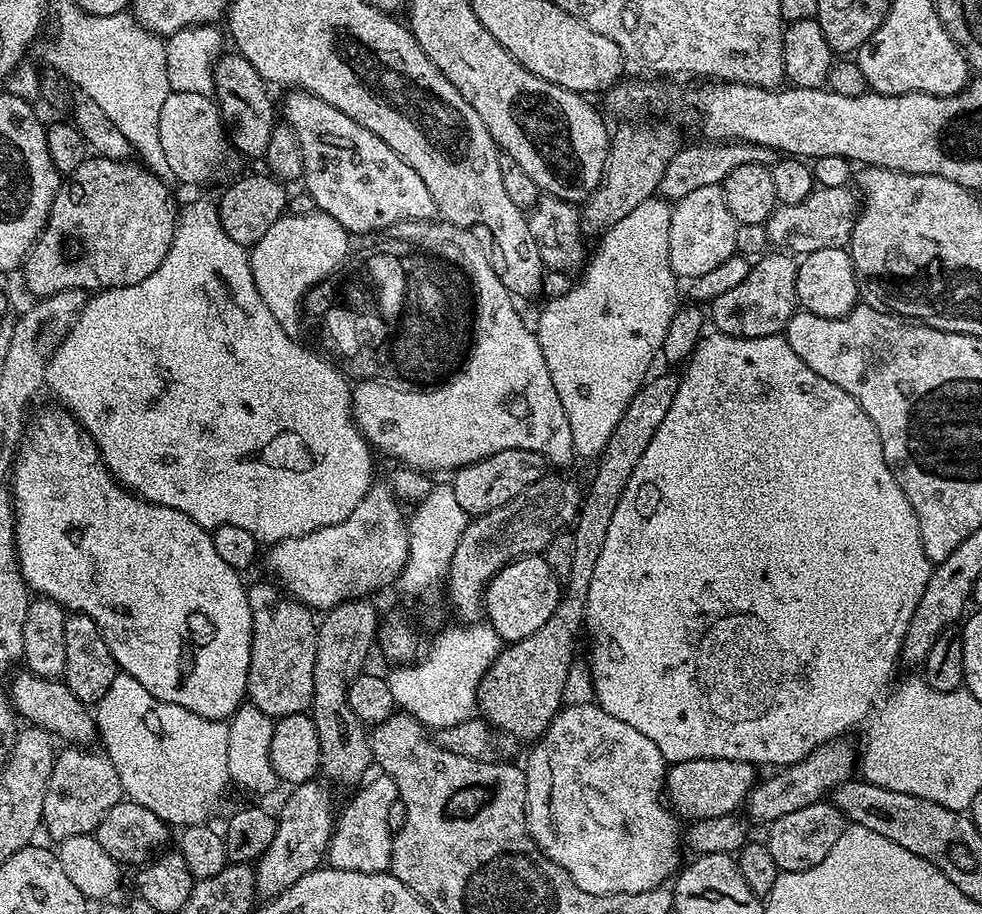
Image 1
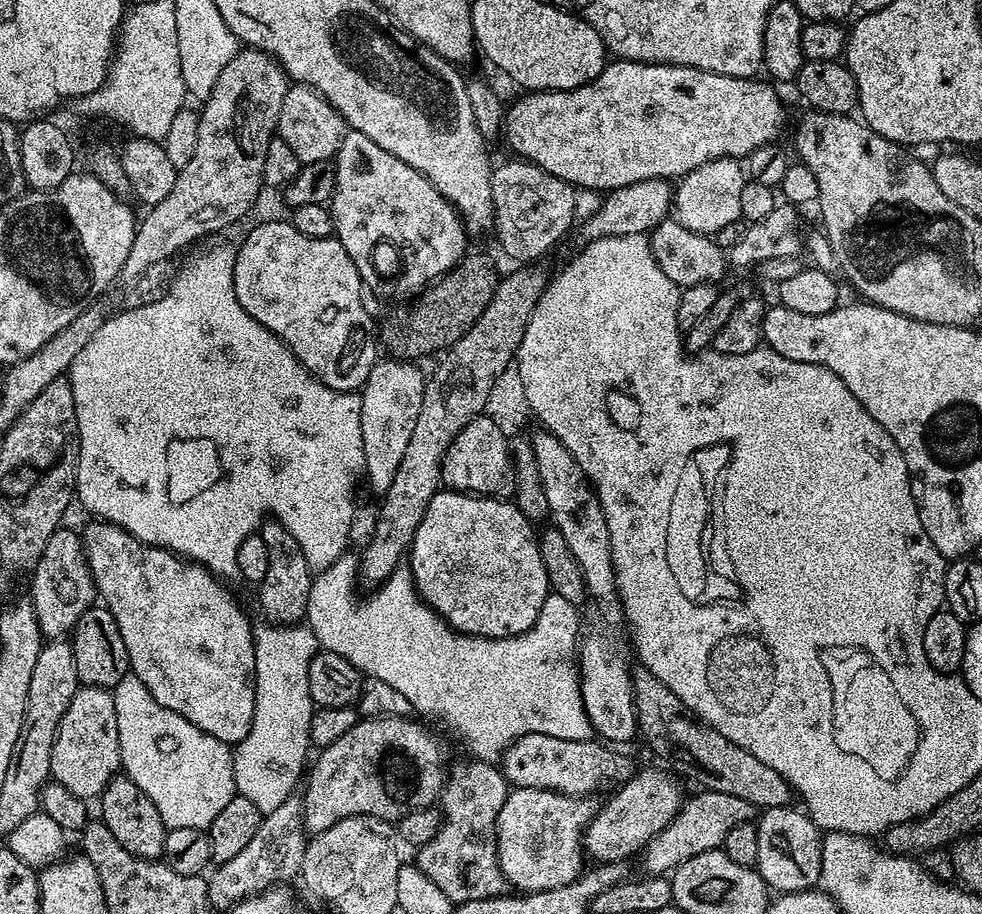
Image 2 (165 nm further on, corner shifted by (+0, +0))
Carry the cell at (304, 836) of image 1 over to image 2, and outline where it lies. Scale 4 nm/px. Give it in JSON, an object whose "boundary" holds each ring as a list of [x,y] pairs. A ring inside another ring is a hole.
{"boundary":[[[406,716],[360,718],[354,727],[342,734],[342,738],[338,738],[338,742],[330,742],[330,746],[319,749],[320,757],[311,761],[303,785],[305,788],[302,788],[304,831],[308,834],[325,832],[334,826],[334,822],[351,816],[373,816],[379,820],[399,822],[414,810],[433,807],[446,783],[444,748],[439,738],[419,722],[419,719]]]}

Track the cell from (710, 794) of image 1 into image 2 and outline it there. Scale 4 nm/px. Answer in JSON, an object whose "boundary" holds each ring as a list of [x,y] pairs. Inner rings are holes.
{"boundary":[[[644,768],[633,771],[627,780],[623,781],[615,789],[616,792],[604,805],[595,809],[592,821],[584,830],[584,851],[589,857],[593,856],[593,861],[609,864],[615,860],[628,860],[632,855],[643,853],[644,847],[654,839],[678,814],[682,803],[680,796],[680,784],[668,772],[663,772],[660,768]]]}

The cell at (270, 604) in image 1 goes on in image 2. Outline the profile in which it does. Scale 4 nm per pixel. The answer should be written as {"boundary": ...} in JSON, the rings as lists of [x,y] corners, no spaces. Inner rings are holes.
{"boundary":[[[268,518],[261,523],[258,535],[266,542],[266,551],[270,557],[270,567],[266,570],[266,578],[258,586],[260,592],[260,608],[269,616],[273,625],[299,625],[308,611],[308,595],[312,585],[313,573],[302,554],[302,546],[286,526]]]}

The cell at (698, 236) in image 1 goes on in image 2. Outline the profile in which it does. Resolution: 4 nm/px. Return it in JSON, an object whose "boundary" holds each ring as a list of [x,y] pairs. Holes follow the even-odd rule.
{"boundary":[[[718,158],[698,166],[679,177],[674,192],[674,216],[686,230],[697,236],[711,237],[713,234],[730,228],[741,219],[742,190],[746,183],[746,172],[741,161],[736,158]]]}

